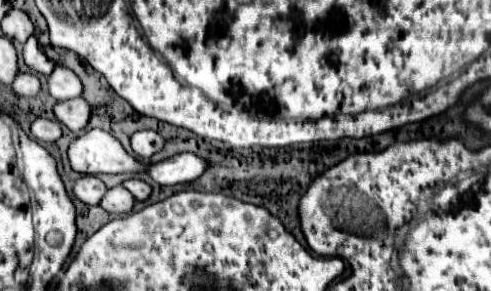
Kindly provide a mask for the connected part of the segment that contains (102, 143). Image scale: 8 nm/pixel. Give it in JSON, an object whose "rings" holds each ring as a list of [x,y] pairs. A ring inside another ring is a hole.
{"rings":[[[91,129],[77,137],[67,155],[73,171],[83,175],[145,171],[145,163],[131,157],[113,135],[101,129]]]}

